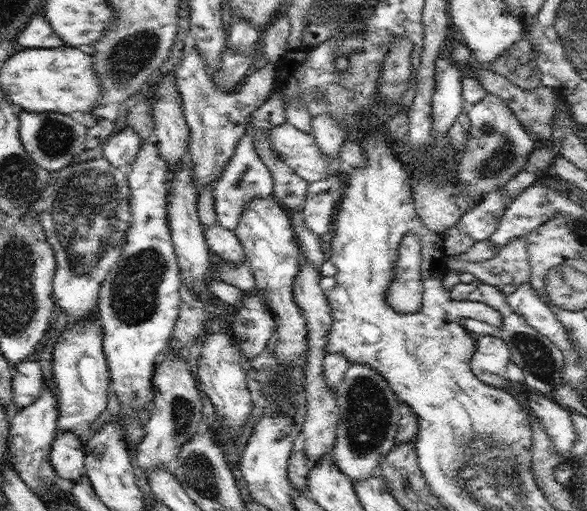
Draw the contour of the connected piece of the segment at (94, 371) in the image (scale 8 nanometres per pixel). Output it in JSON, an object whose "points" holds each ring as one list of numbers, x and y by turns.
{"points":[[98,314,90,321,67,326,68,328,61,334,56,344,54,344,54,360,52,362,54,386,56,386,58,392,58,434,75,433,83,425,92,425,95,422,95,418,98,418,104,412,104,408,108,406,108,398,111,392,110,373,102,349,101,325,97,318,99,318]]}

